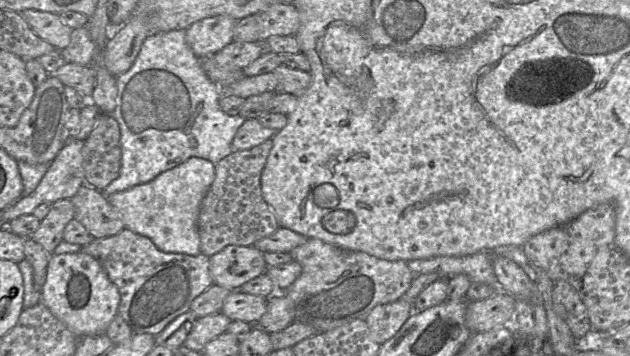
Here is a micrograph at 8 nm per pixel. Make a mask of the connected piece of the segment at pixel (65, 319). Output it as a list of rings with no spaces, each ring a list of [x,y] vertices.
[[[84,252],[51,254],[41,302],[76,336],[106,333],[118,314],[120,293],[101,264]]]

